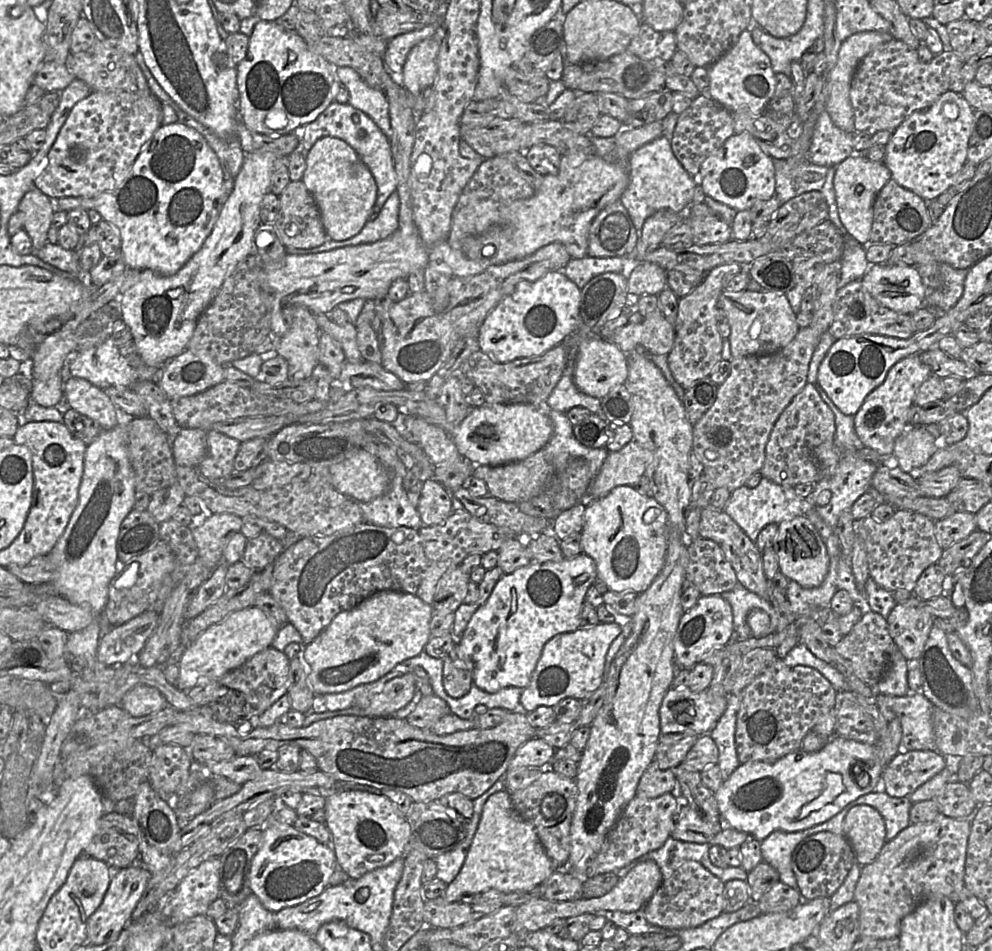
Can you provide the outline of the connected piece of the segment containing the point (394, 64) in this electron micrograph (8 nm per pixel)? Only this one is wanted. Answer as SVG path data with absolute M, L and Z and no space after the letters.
M439 17L439 22L435 22L419 30L398 35L388 41L382 59L392 76L402 75L403 66L409 52L421 41L431 38L440 24L441 17Z

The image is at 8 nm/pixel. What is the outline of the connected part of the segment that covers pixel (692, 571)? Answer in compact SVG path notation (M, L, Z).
M699 537L689 542L688 565L686 568L686 580L694 585L701 595L720 595L732 590L738 583L738 579L730 562L726 559L723 550L712 540Z

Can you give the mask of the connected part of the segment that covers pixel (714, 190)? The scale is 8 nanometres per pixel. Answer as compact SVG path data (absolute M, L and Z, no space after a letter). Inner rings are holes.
M733 134L702 163L698 184L706 195L716 201L736 211L749 210L757 201L768 200L776 195L773 158L761 149L751 134Z

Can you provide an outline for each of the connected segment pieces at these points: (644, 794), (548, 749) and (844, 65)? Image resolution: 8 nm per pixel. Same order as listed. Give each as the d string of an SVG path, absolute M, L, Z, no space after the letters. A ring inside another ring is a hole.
M654 760L642 774L636 795L642 798L656 798L665 793L677 792L678 783L673 770L662 770Z
M532 738L518 748L508 769L519 767L548 768L556 749L539 738Z
M862 31L857 32L841 42L838 52L836 65L828 74L828 98L826 100L825 110L828 112L833 123L848 133L854 133L854 112L850 100L850 86L853 74L861 62L861 60L871 52L879 44L885 43L894 39L890 33L881 33L877 31Z

